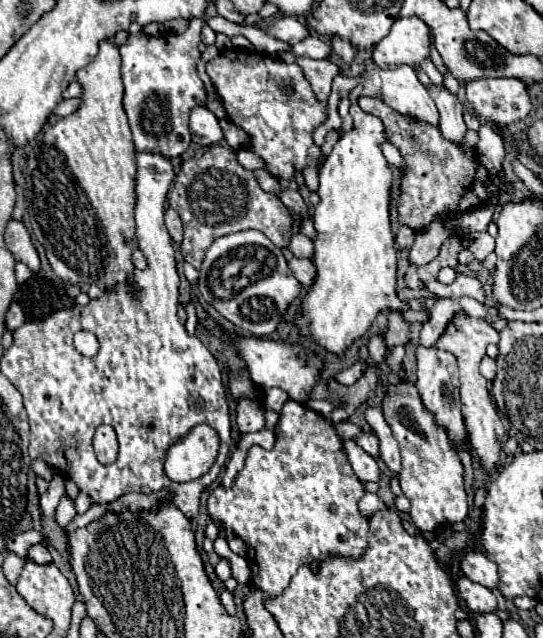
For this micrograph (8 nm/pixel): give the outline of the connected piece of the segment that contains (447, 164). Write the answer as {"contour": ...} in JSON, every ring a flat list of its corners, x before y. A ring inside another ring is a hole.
{"contour":[[360,97,358,105,366,113,372,113,384,121,390,143,398,147,398,151,402,153,408,165,408,171,402,177,402,195,398,205,400,221,406,227,414,231,422,231,442,213,468,211,488,199,488,191,484,187,484,181,488,179,488,171,476,159,476,143,478,143,476,131,468,131,464,143,458,145,444,139,438,127,400,115,378,97]]}

